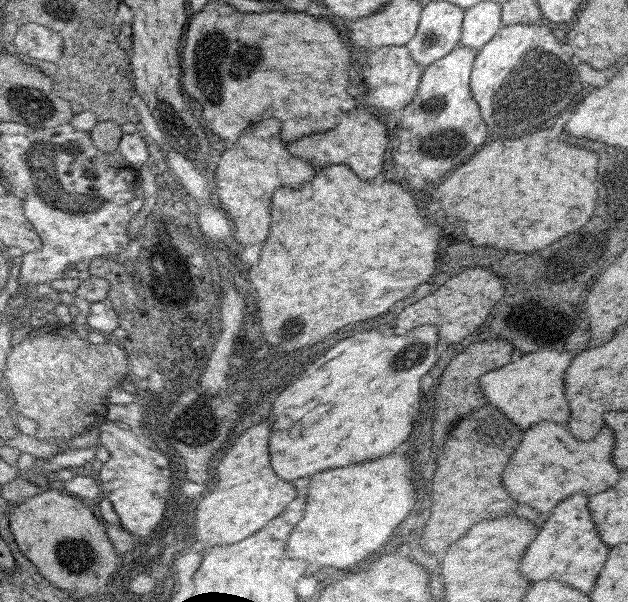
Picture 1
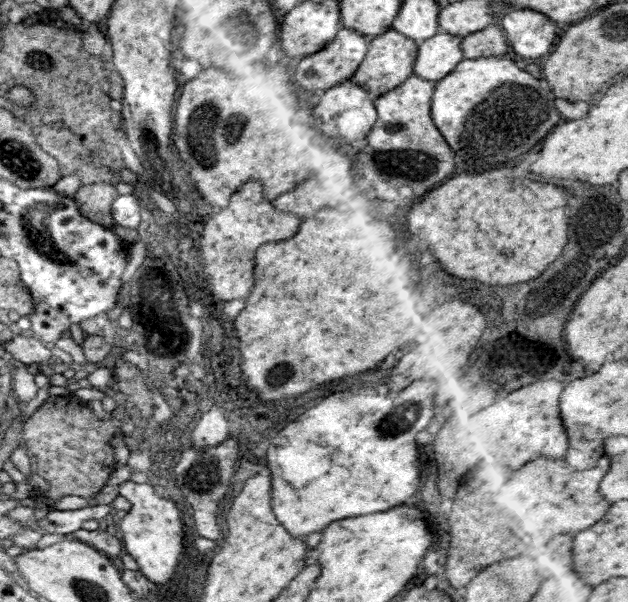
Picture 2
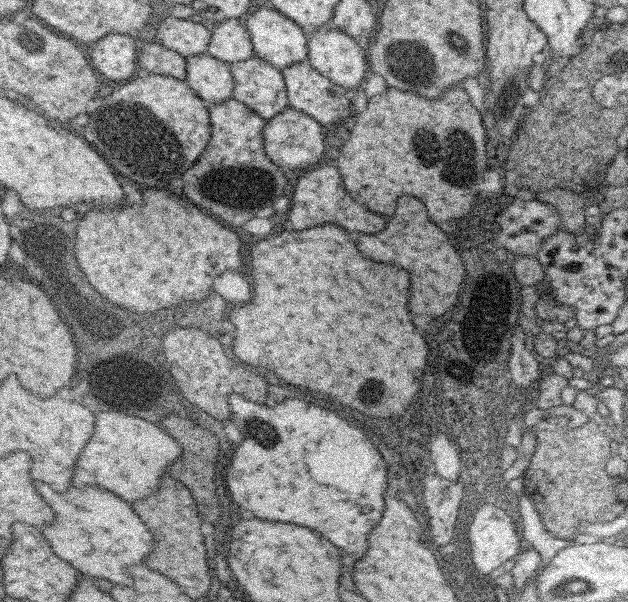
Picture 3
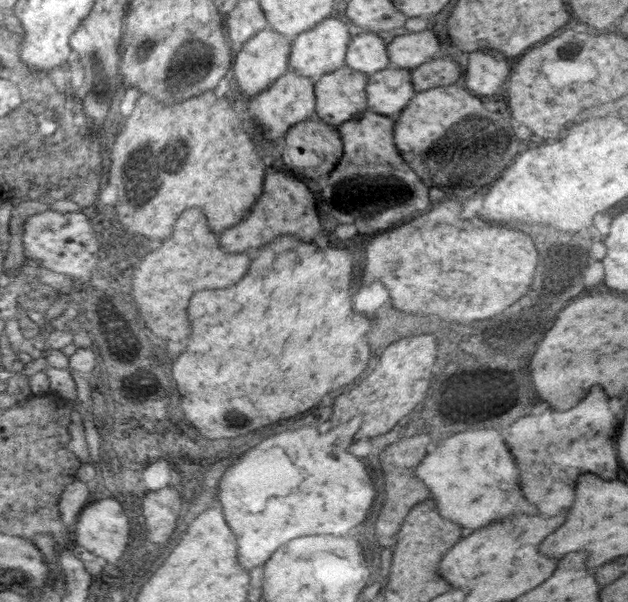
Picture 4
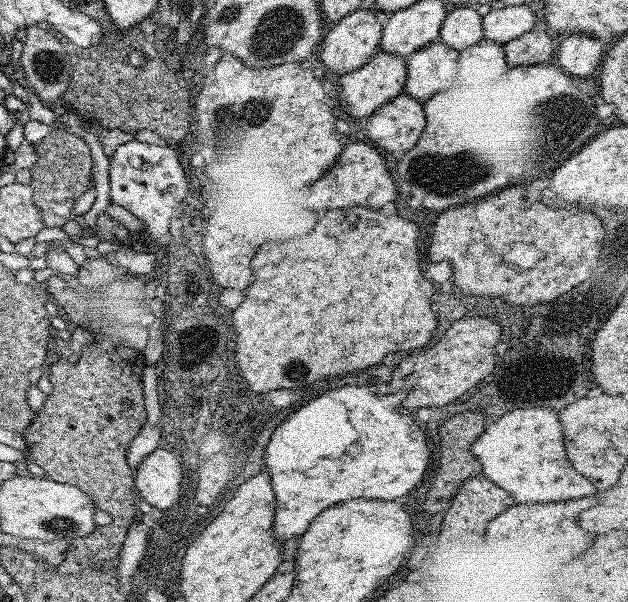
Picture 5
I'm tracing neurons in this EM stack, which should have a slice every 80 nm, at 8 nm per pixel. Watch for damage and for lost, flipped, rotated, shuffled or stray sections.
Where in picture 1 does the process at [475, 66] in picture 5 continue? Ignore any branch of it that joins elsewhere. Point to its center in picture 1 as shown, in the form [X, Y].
[479, 25]

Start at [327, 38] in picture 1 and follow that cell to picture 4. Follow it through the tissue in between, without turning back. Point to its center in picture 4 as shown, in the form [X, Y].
[170, 159]

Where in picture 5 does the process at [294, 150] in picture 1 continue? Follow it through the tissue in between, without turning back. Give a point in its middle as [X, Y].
[358, 179]

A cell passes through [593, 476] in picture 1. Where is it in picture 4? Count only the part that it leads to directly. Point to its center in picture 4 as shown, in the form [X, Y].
[496, 565]

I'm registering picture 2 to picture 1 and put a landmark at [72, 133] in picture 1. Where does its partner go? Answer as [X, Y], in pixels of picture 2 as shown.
[64, 190]

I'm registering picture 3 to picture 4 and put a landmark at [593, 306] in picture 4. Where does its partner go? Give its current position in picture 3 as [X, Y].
[21, 296]

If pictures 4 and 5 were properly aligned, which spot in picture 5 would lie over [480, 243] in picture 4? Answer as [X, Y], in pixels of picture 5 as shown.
[553, 217]

